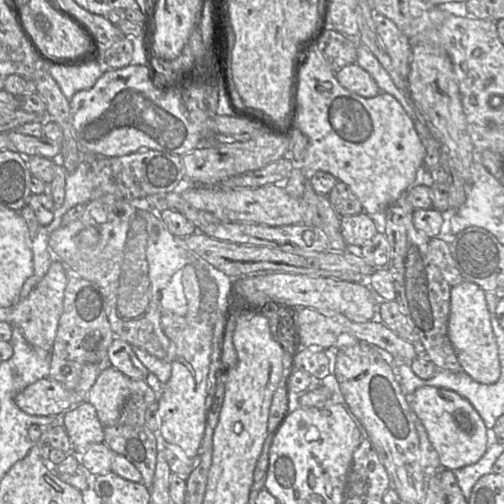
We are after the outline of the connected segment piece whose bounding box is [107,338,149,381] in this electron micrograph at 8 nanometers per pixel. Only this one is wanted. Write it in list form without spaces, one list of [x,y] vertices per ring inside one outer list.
[[[114,338],[107,352],[108,364],[132,380],[146,380],[149,371],[137,358],[132,346],[120,338]]]

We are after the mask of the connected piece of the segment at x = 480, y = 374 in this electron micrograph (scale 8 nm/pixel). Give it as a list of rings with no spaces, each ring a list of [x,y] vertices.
[[[463,280],[451,287],[448,337],[462,370],[482,384],[494,384],[500,377],[498,346],[493,333],[485,291],[476,283]]]

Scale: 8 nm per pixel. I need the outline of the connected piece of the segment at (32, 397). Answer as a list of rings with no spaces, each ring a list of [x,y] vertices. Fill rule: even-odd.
[[[49,377],[27,386],[14,398],[15,404],[31,416],[59,416],[77,406],[77,395]]]

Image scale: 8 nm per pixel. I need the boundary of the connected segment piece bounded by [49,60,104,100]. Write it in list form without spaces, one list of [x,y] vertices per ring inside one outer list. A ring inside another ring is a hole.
[[[100,60],[74,67],[50,65],[49,72],[70,100],[77,92],[92,88],[104,73],[104,66]]]

